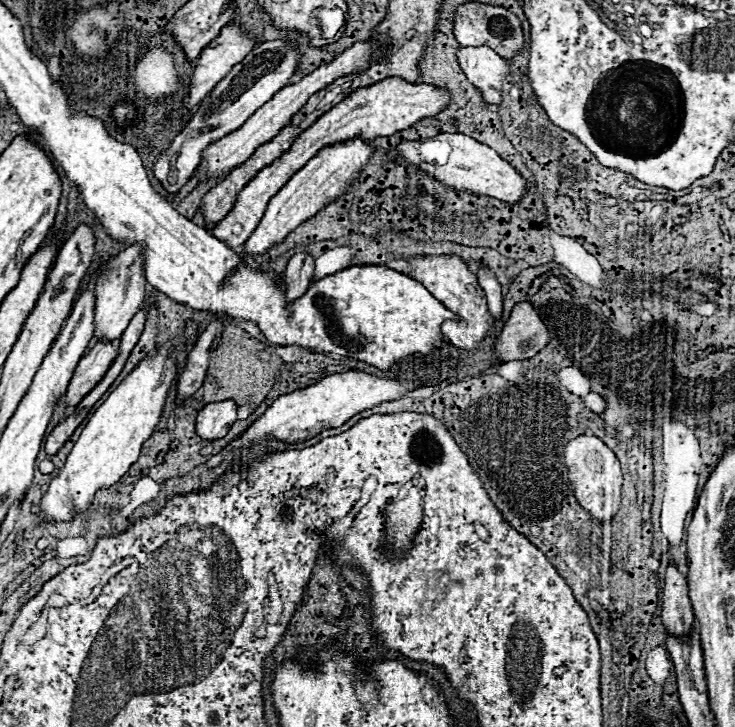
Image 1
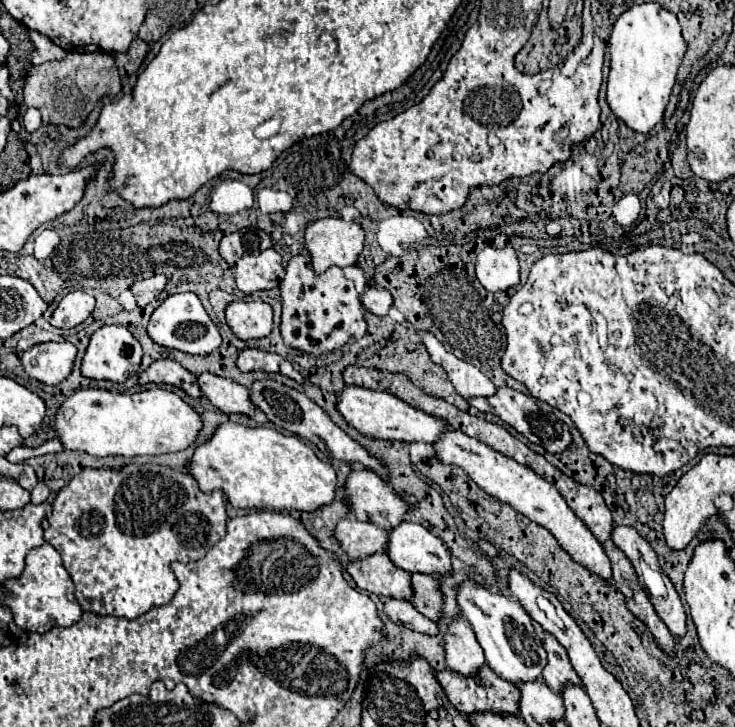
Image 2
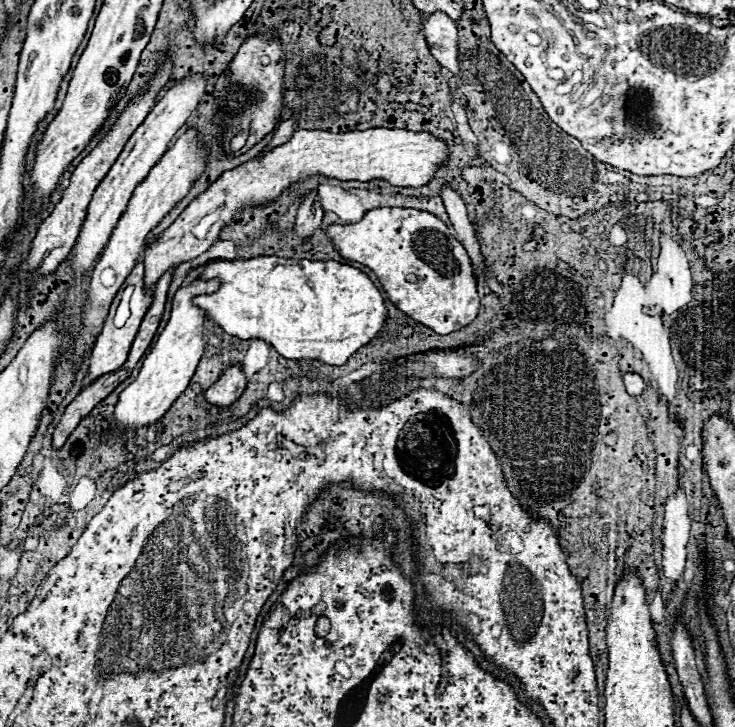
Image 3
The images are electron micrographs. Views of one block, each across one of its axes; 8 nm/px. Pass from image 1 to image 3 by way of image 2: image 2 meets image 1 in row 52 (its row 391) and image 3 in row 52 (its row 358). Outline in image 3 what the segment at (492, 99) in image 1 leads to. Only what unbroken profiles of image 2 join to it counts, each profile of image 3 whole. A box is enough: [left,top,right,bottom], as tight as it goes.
[424,12,460,76]

